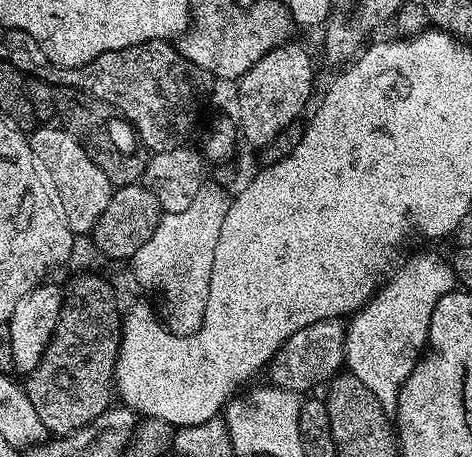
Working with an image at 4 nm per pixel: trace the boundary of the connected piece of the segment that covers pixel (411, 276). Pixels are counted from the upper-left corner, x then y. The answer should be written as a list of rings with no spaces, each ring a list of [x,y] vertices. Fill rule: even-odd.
[[[425,251],[422,255],[413,255],[404,260],[393,272],[391,278],[380,288],[380,298],[385,299],[417,299],[413,307],[373,307],[366,305],[352,316],[345,333],[345,360],[348,374],[359,377],[375,397],[379,397],[379,405],[390,413],[396,412],[397,398],[401,387],[411,377],[417,360],[421,358],[429,341],[429,326],[431,325],[431,313],[435,309],[438,299],[442,299],[448,291],[454,290],[455,276],[452,266],[445,263],[433,251]]]

